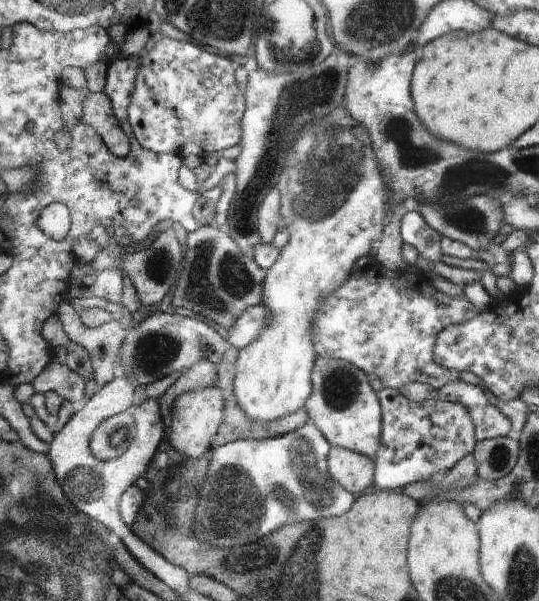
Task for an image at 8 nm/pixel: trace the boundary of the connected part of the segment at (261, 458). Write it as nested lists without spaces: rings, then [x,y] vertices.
[[[310,418],[303,426],[279,436],[261,440],[239,439],[215,446],[196,502],[193,525],[195,539],[214,547],[232,549],[255,542],[285,524],[345,514],[358,496],[347,492],[329,474],[327,457],[330,447],[329,441]]]

